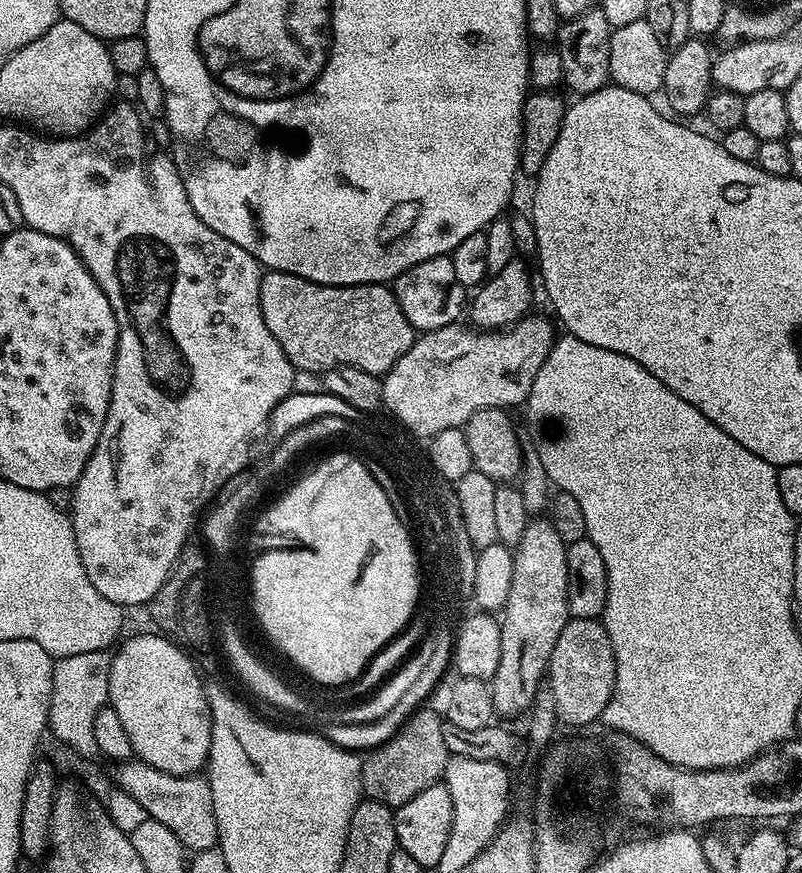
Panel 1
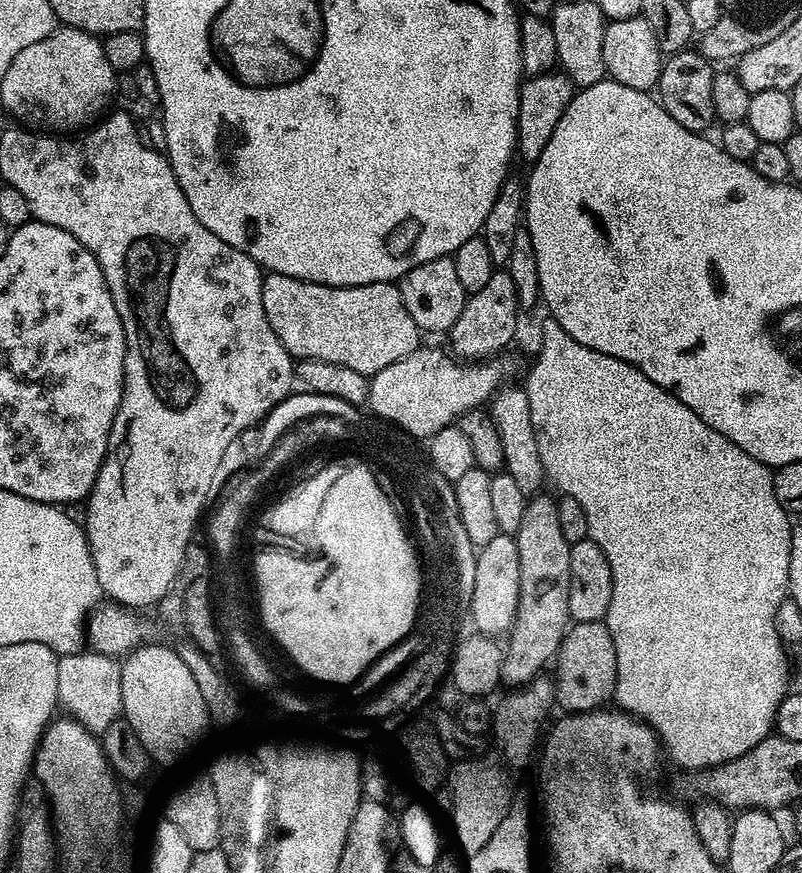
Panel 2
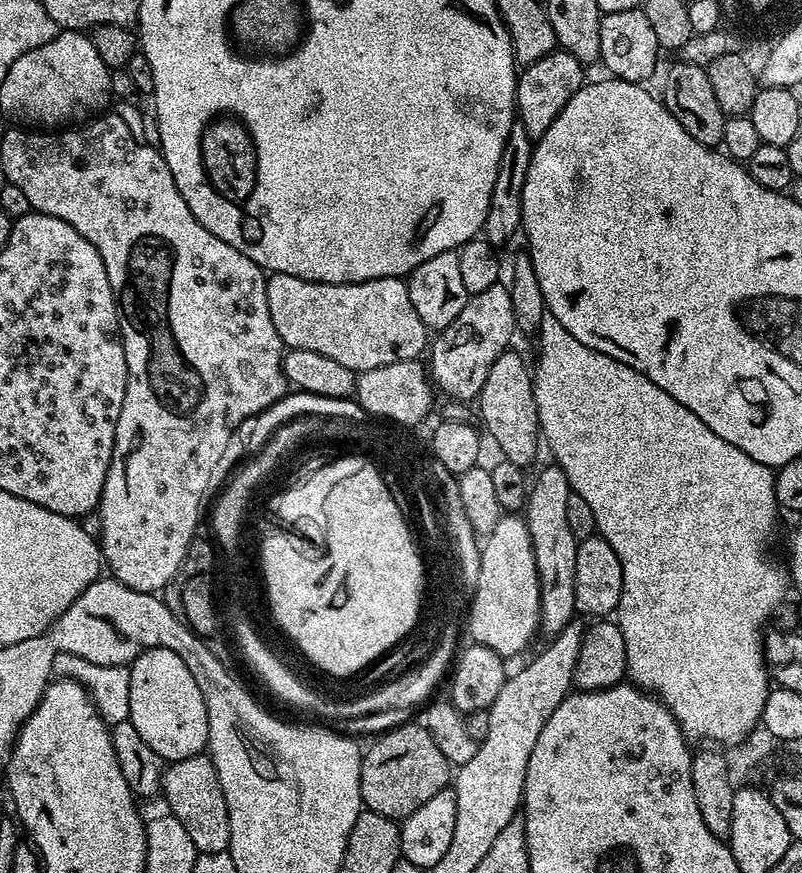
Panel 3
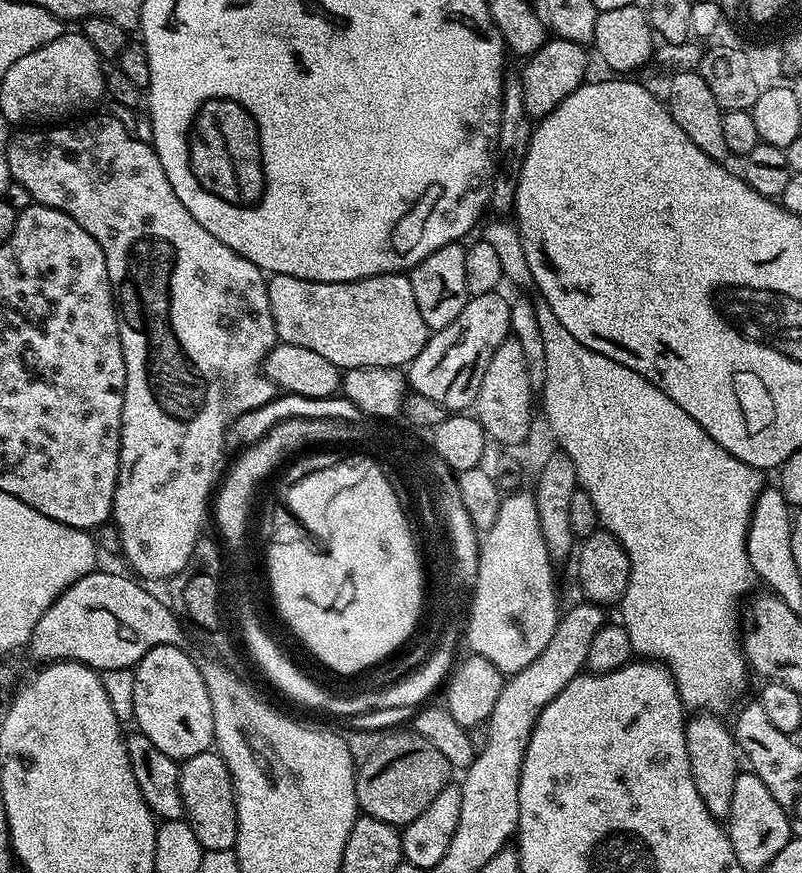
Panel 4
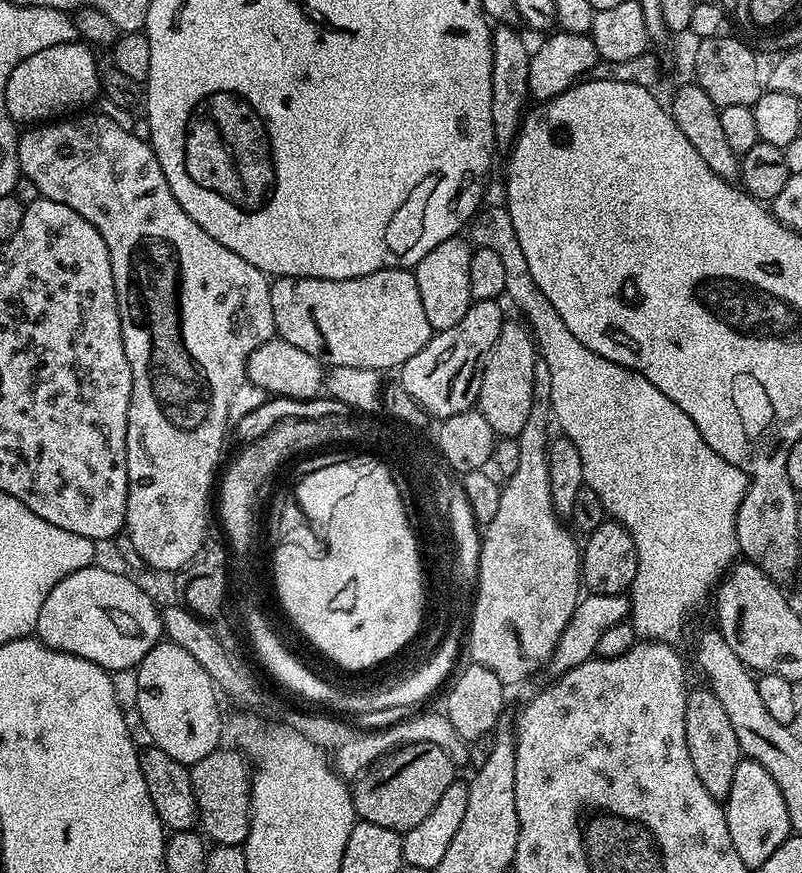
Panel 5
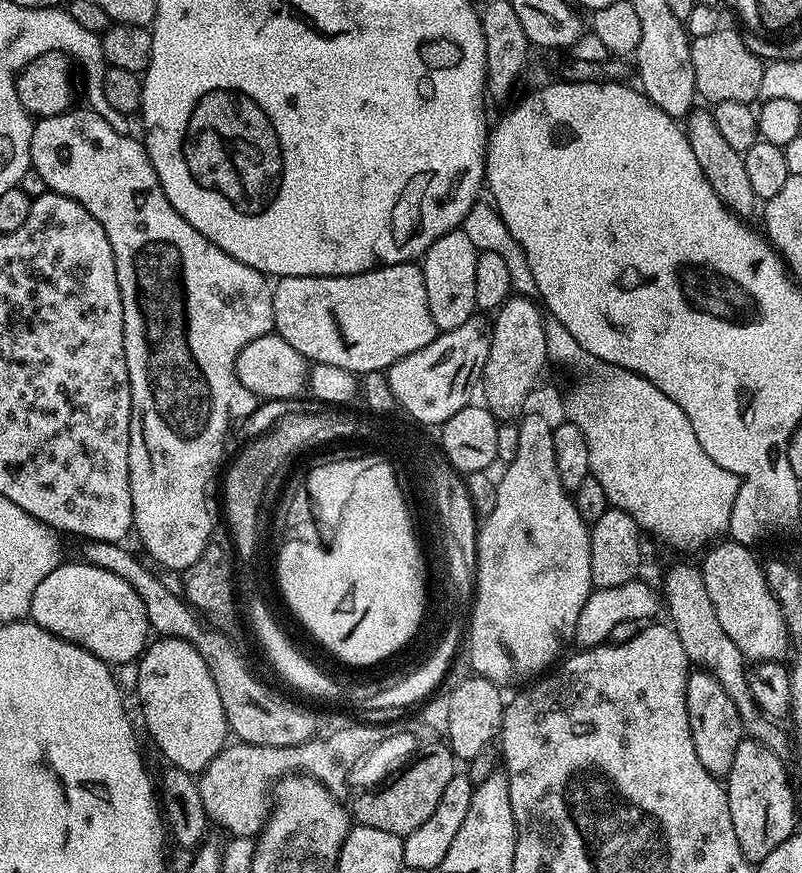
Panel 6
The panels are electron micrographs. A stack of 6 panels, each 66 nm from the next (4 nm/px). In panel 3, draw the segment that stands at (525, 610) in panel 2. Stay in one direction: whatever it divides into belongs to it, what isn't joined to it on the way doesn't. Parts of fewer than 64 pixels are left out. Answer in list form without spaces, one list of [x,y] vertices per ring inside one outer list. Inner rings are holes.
[[[549,466],[531,481],[528,500],[522,509],[522,519],[528,527],[534,550],[534,562],[540,583],[540,628],[554,637],[577,615],[574,602],[574,558],[578,541],[570,530],[570,517],[566,514],[566,501],[573,492],[561,468]]]

